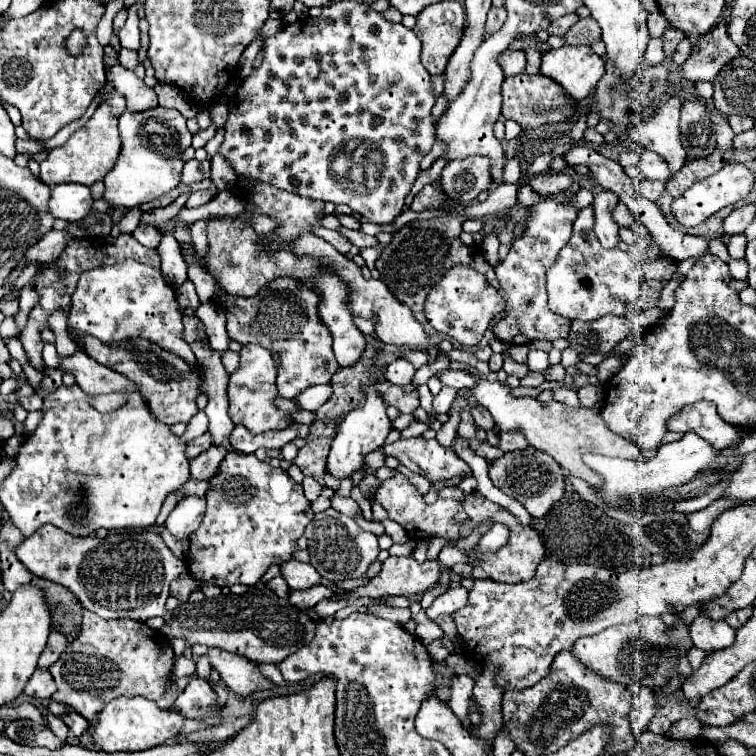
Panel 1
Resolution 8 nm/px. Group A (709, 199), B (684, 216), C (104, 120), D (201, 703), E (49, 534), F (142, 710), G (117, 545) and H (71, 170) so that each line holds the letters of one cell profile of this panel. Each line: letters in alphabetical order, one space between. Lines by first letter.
A B
C H
D
E G
F

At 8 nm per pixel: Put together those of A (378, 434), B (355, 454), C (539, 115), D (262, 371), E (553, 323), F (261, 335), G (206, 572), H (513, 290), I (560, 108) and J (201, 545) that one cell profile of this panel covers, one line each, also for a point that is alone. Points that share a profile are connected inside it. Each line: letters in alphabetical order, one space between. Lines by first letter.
A B
C I
D
E H
F
G J

